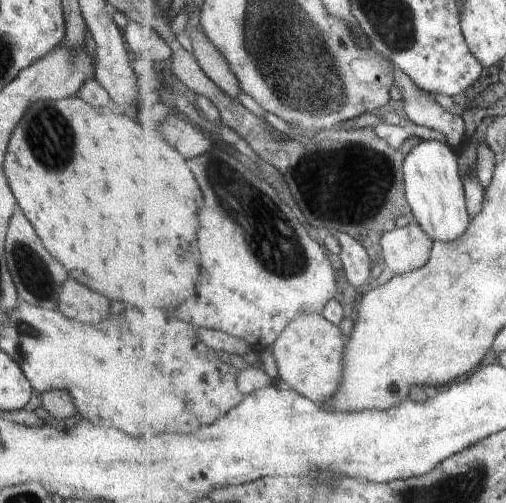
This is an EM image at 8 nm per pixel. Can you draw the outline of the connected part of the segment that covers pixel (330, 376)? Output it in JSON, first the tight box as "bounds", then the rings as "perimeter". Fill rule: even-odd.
{"bounds":[272,313,348,406],"perimeter":[[[302,313],[292,321],[284,333],[280,335],[276,345],[272,347],[279,369],[279,379],[282,383],[300,392],[300,395],[315,401],[321,406],[328,405],[328,401],[334,399],[334,395],[340,390],[342,379],[344,379],[344,357],[346,357],[346,347],[348,340],[342,329],[334,323],[330,323],[324,314],[320,313]]]}

